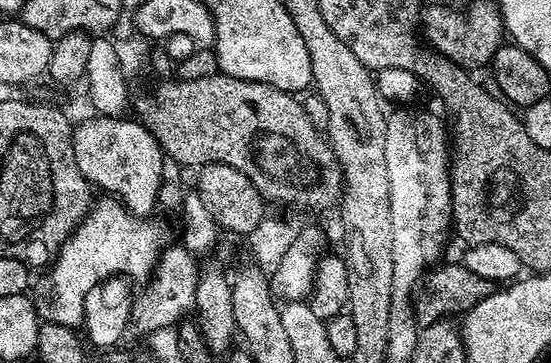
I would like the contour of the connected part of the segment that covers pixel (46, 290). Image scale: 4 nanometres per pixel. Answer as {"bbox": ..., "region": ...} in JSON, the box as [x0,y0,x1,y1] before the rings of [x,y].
{"bbox":[33,197,165,328],"region":[[[103,197],[100,203],[98,200],[65,241],[55,262],[46,268],[47,276],[33,291],[35,310],[48,323],[78,328],[84,322],[88,299],[107,279],[122,276],[147,281],[151,278],[165,248],[162,229],[151,221],[128,211],[118,198]]]}

